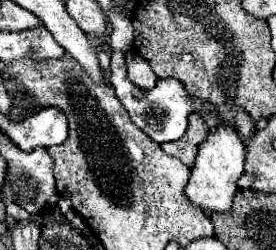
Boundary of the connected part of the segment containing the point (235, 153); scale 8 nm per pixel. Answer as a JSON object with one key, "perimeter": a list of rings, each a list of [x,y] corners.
{"perimeter":[[[220,125],[216,131],[210,131],[204,143],[198,147],[196,163],[192,167],[190,181],[186,185],[186,195],[188,199],[202,207],[204,211],[228,211],[234,199],[234,193],[238,189],[238,179],[244,173],[244,157],[246,157],[246,147],[236,131],[236,127],[230,125]]]}

